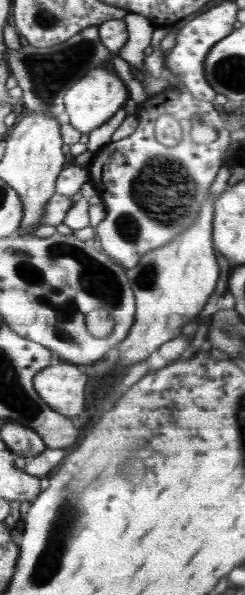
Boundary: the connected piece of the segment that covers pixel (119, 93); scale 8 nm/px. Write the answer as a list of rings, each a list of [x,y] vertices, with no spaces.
[[[95,68],[87,72],[65,92],[63,101],[65,111],[68,112],[70,117],[69,123],[83,135],[88,135],[92,130],[110,120],[110,117],[122,108],[126,98],[128,98],[126,86],[118,76],[114,76],[113,71]]]

